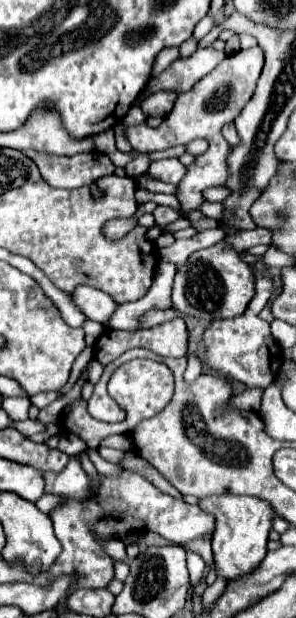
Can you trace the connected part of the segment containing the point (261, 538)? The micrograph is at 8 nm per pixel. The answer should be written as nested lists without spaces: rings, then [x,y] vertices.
[[[219,495],[201,499],[201,509],[213,513],[217,519],[213,535],[213,559],[217,577],[223,577],[227,583],[231,583],[255,571],[267,553],[267,535],[271,531],[271,519],[275,517],[271,507],[257,497]]]

